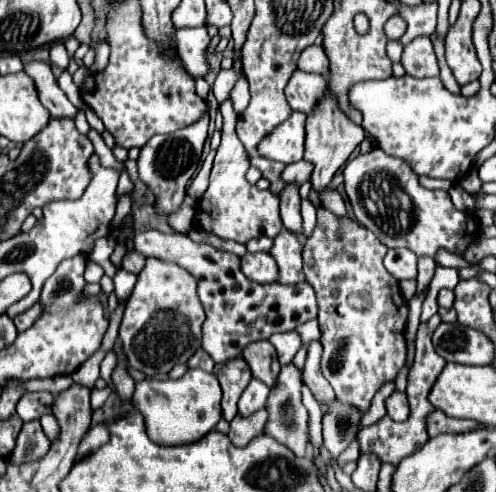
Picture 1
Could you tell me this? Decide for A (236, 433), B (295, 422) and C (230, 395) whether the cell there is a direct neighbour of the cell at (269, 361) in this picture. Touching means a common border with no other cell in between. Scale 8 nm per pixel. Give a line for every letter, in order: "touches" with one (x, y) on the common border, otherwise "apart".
A: apart
B: touches (275, 378)
C: touches (247, 365)

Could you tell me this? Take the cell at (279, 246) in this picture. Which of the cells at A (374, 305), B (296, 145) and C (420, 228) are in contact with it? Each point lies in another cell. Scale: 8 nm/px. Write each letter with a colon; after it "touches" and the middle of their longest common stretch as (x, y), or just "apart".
A: touches (302, 261)
B: apart
C: apart

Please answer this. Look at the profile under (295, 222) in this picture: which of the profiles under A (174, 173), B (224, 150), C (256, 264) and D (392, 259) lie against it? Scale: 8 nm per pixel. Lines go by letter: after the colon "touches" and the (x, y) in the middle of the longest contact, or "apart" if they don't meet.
A: apart
B: touches (279, 212)
C: apart
D: apart

